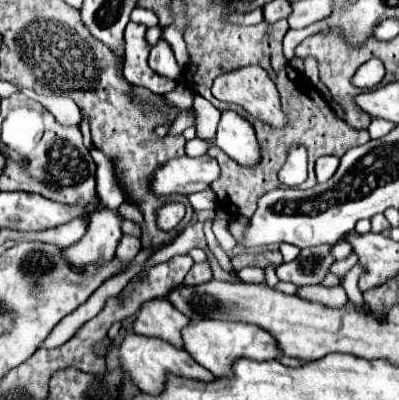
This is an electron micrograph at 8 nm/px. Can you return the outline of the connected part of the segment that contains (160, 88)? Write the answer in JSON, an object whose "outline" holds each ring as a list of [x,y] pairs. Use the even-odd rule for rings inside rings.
{"outline":[[[138,23],[126,25],[126,53],[124,53],[124,75],[132,85],[150,89],[152,93],[168,93],[176,87],[176,81],[170,81],[148,67],[148,43],[144,39],[146,27]]]}

